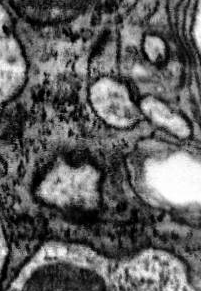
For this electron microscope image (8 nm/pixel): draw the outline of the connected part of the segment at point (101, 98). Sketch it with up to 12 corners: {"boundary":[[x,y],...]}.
{"boundary":[[99,77],[89,105],[113,129],[137,123],[137,101],[127,83]]}

